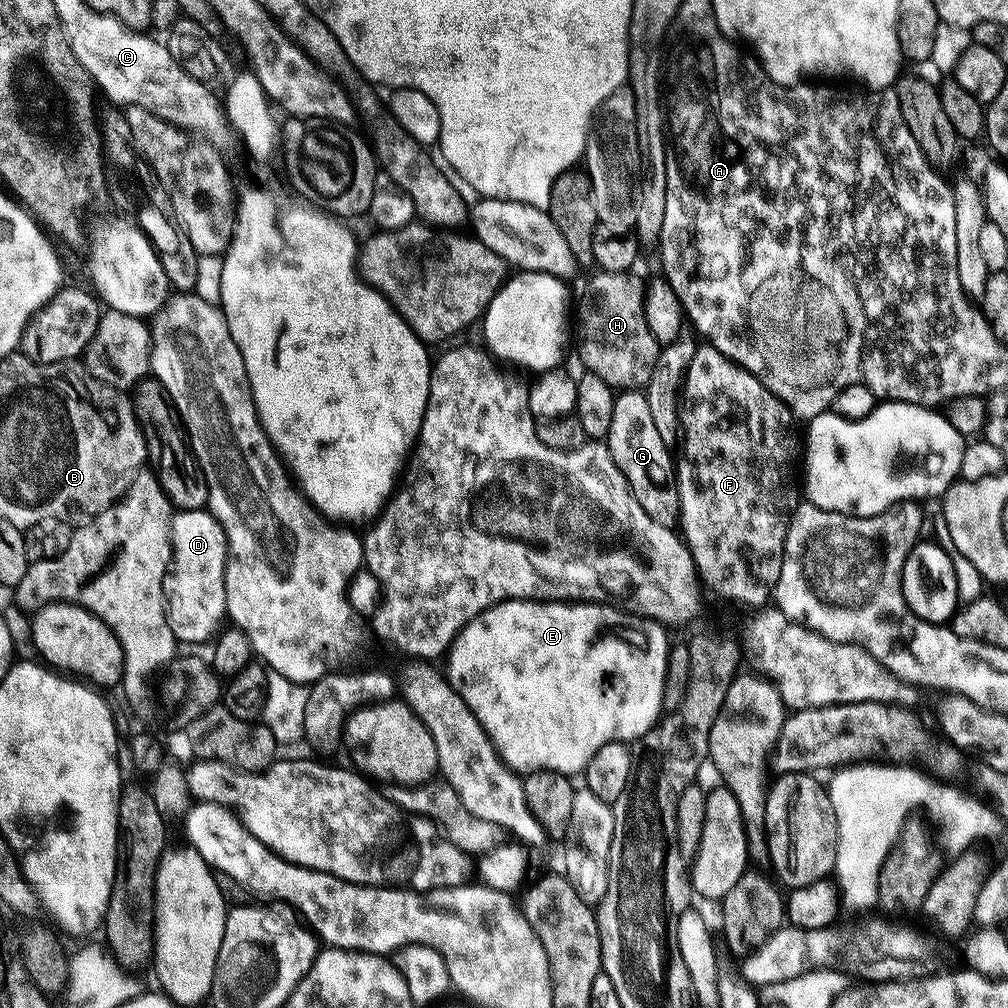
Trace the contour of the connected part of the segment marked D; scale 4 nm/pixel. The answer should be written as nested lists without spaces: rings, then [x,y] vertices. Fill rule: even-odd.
[[[199,508],[189,512],[180,510],[173,515],[170,595],[166,607],[168,625],[181,645],[211,641],[225,623],[224,567],[228,565],[229,555],[224,527],[212,517],[211,512]]]

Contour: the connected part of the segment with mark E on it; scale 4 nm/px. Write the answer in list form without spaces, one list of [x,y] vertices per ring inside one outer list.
[[[506,600],[502,604],[495,604],[493,608],[488,608],[480,616],[475,616],[469,624],[463,628],[460,633],[456,635],[455,640],[452,641],[450,649],[450,657],[452,656],[452,664],[456,668],[473,668],[474,671],[480,672],[480,697],[477,698],[476,704],[474,700],[474,711],[478,722],[484,727],[484,733],[492,740],[492,745],[496,748],[496,753],[500,755],[500,759],[517,774],[527,774],[530,772],[537,772],[545,768],[546,770],[554,770],[555,772],[562,772],[565,774],[583,773],[584,769],[588,767],[590,758],[594,758],[594,754],[598,750],[602,750],[602,746],[613,742],[633,742],[639,736],[644,736],[655,729],[662,713],[664,712],[664,679],[668,670],[668,653],[670,651],[670,643],[668,644],[668,636],[664,633],[665,625],[663,623],[654,621],[649,618],[637,616],[627,610],[621,610],[619,607],[613,606],[608,602],[545,602],[543,600]]]

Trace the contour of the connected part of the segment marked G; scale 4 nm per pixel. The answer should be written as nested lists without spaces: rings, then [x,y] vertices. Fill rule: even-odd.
[[[624,390],[617,395],[606,443],[608,453],[624,475],[638,506],[642,506],[642,510],[646,510],[654,522],[672,528],[681,515],[679,487],[677,482],[672,481],[672,452],[654,426],[653,415],[650,414],[649,403],[643,391]]]

